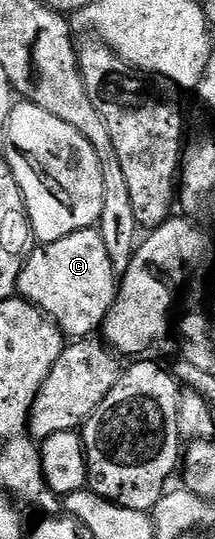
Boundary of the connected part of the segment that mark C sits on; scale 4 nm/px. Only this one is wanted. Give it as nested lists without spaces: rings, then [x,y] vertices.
[[[96,226],[66,234],[66,238],[58,238],[58,242],[33,247],[22,274],[16,280],[16,292],[40,309],[49,320],[53,320],[68,338],[88,338],[101,331],[104,320],[116,301],[117,287],[116,273],[109,260],[106,244],[102,242],[102,234]]]

